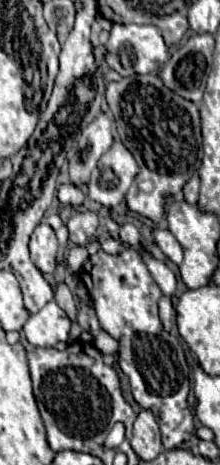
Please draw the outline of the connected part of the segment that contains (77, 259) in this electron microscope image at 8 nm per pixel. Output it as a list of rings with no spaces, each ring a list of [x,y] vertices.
[[[77,246],[69,250],[66,257],[67,264],[73,273],[79,273],[88,257],[89,254],[87,249],[85,247]]]

